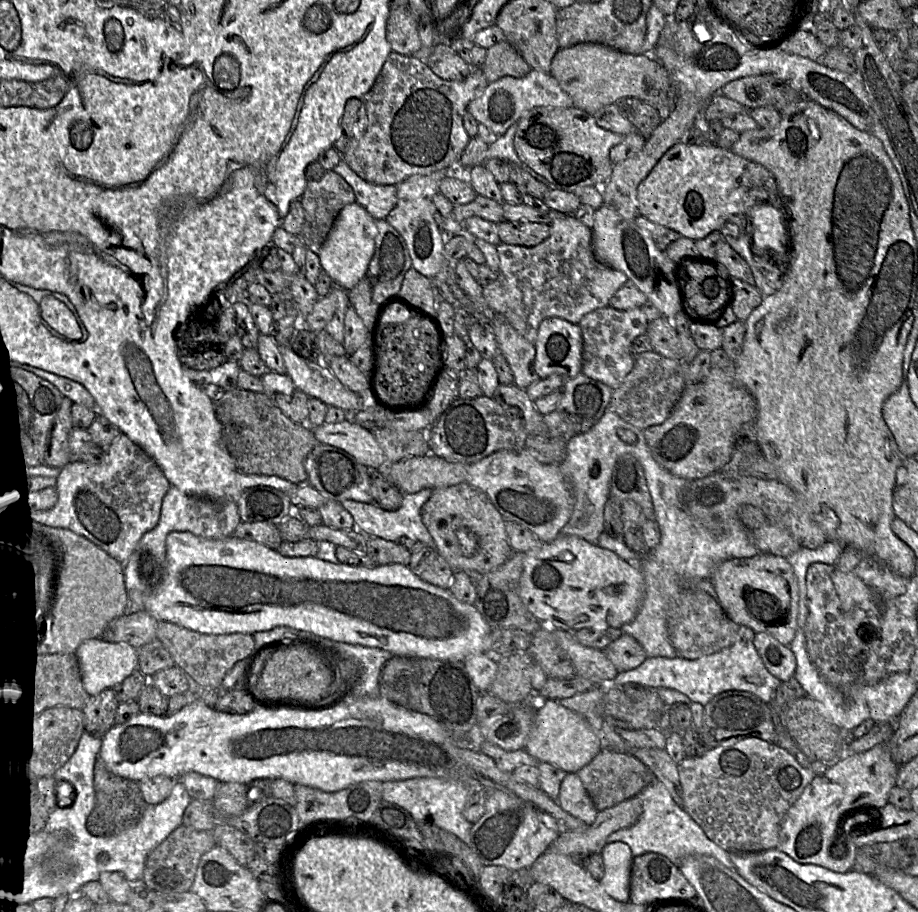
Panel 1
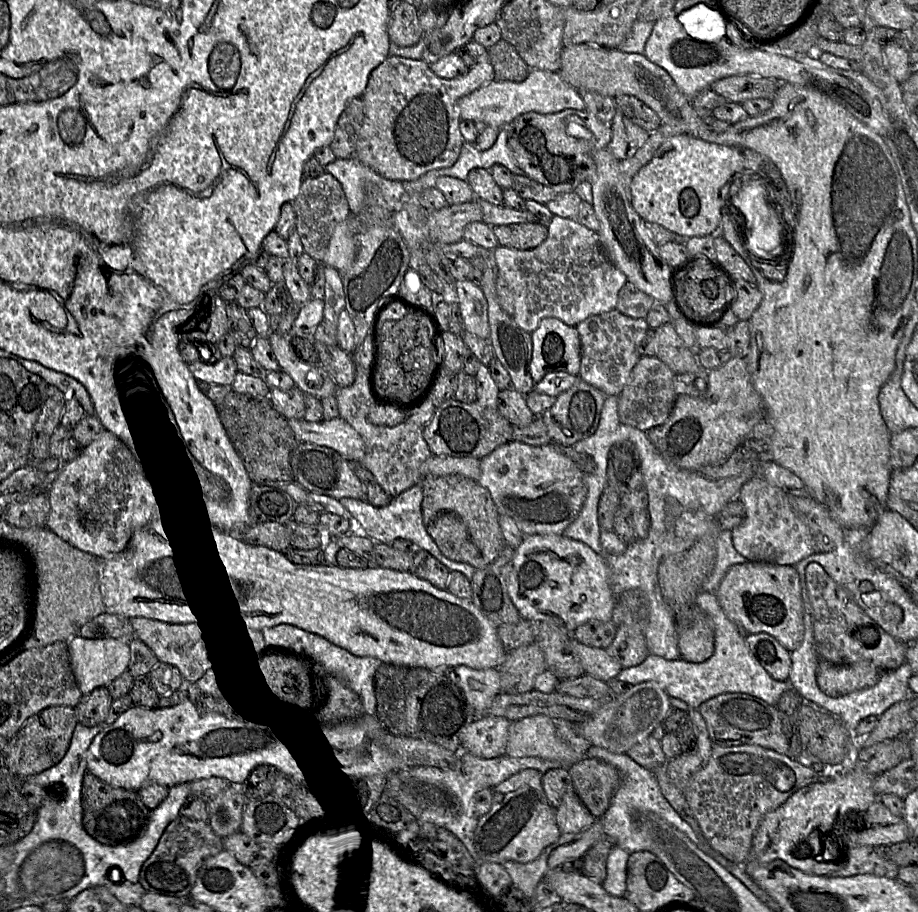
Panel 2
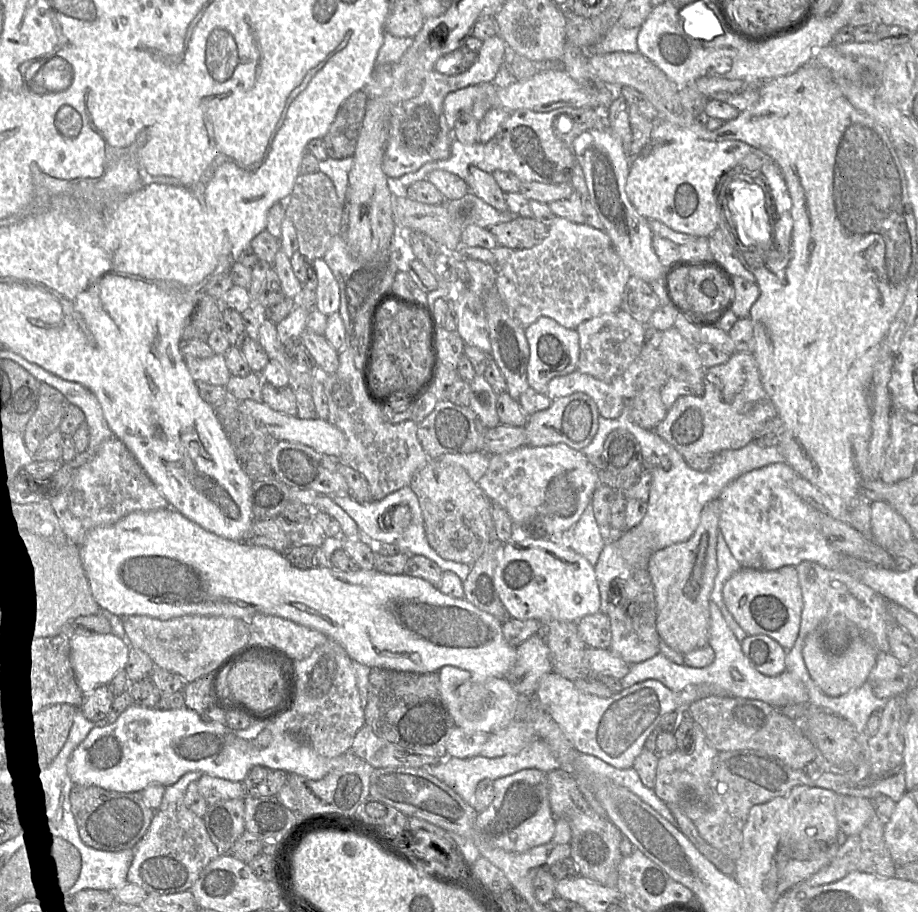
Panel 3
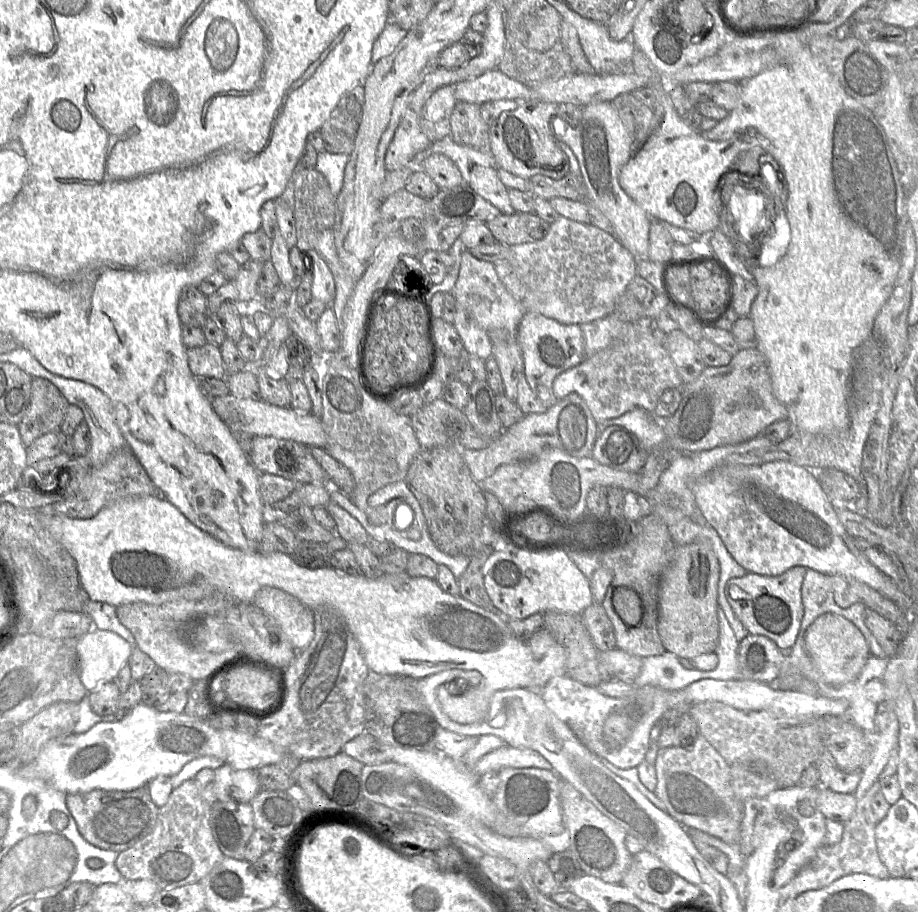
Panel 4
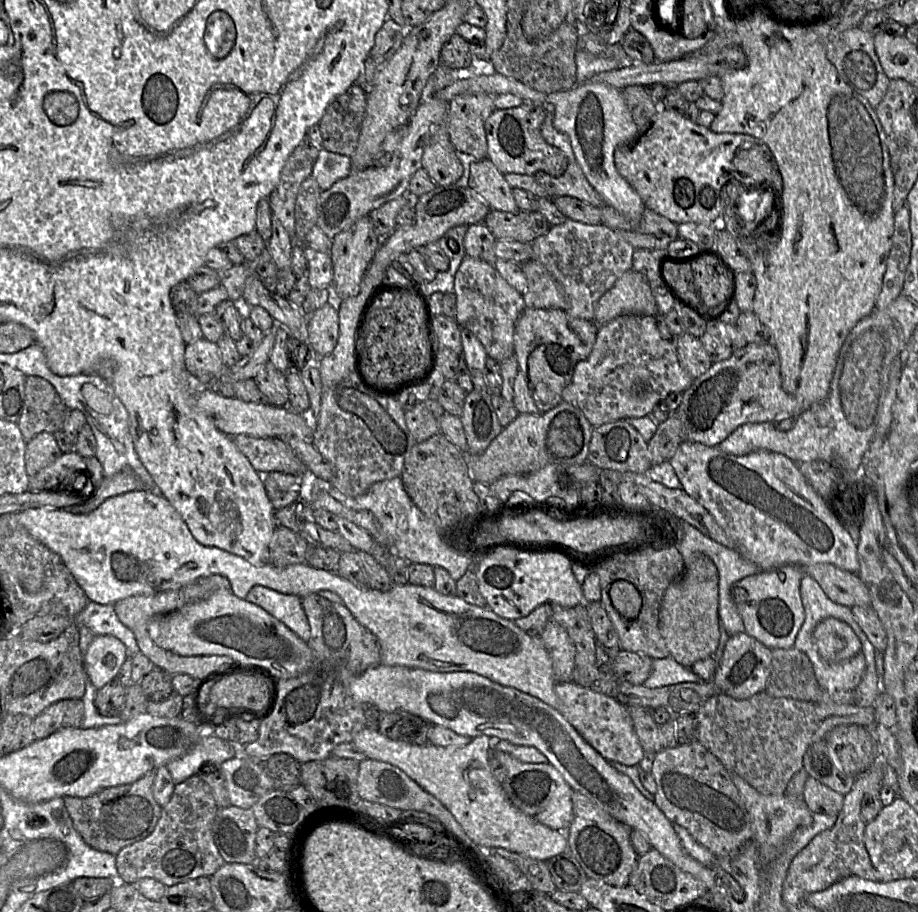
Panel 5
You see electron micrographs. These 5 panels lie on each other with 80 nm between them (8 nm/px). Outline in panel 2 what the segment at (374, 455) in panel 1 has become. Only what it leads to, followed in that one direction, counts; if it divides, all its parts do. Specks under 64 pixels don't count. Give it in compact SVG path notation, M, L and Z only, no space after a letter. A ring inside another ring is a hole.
M340 417L320 422L288 419L288 424L299 443L328 447L351 463L360 463L365 456L362 437Z

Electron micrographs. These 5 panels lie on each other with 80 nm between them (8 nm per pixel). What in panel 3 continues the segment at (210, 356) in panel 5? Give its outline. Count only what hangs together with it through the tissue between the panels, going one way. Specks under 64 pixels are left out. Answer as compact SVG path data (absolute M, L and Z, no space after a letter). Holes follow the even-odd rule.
M213 354L205 359L195 357L184 357L184 359L192 378L196 382L206 382L225 387L231 377L224 355Z

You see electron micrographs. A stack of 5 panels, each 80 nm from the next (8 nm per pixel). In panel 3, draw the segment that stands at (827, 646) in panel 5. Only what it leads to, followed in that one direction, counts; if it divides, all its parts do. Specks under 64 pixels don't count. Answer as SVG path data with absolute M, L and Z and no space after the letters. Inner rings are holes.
M818 630L810 632L804 641L803 657L808 672L823 693L831 697L842 696L861 687L872 671L878 651L863 637L851 640L848 647L839 654L829 652Z

